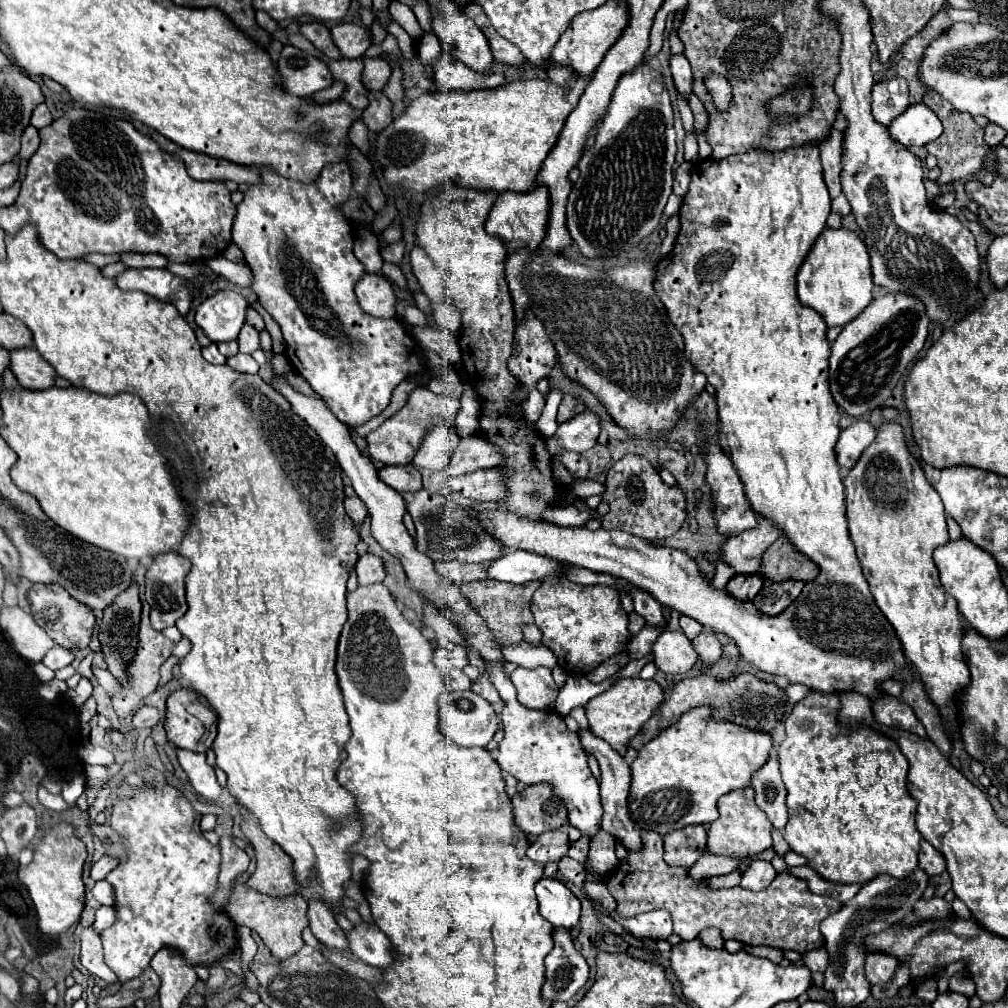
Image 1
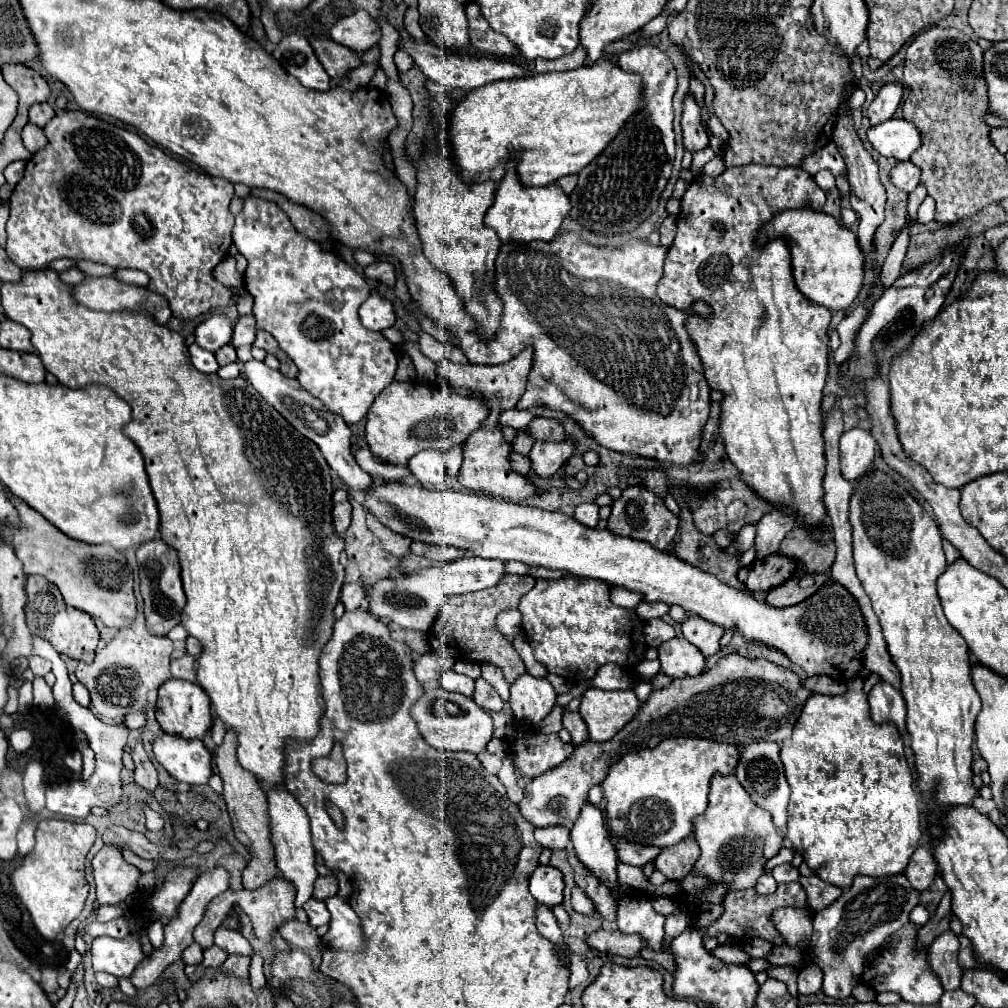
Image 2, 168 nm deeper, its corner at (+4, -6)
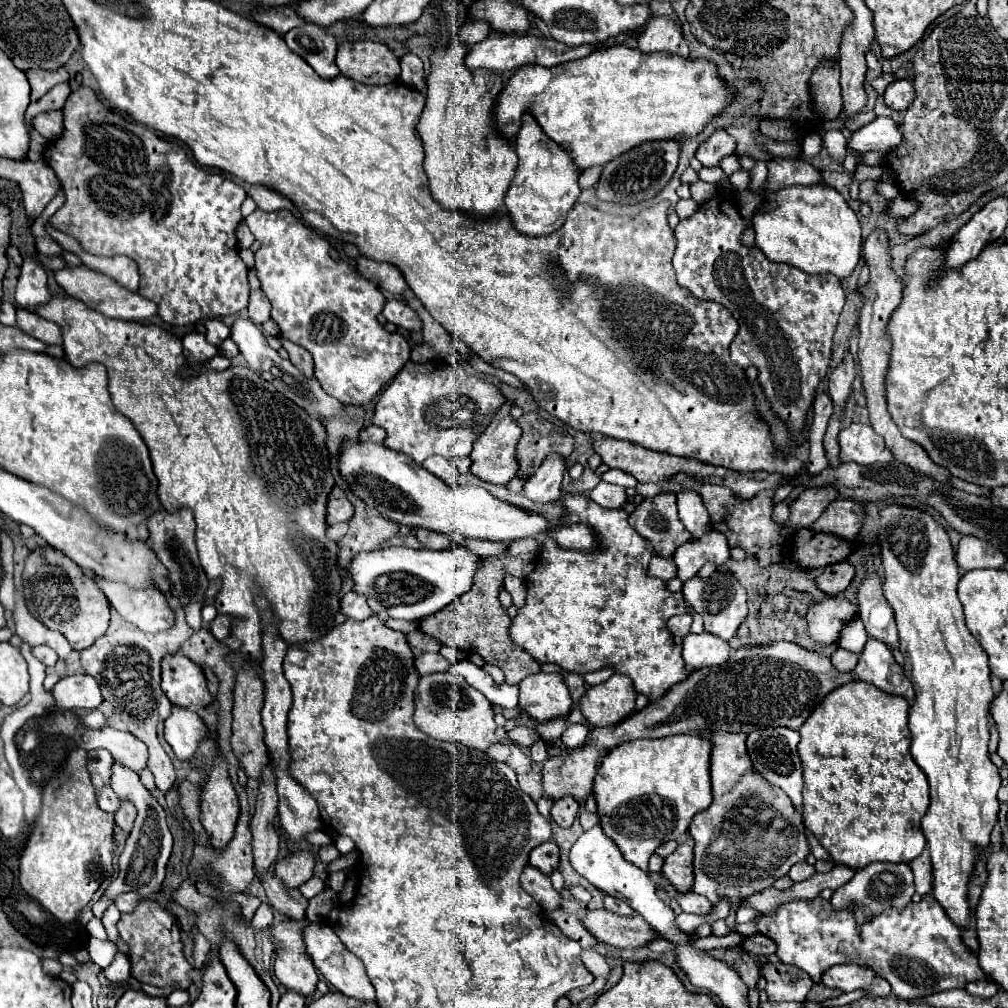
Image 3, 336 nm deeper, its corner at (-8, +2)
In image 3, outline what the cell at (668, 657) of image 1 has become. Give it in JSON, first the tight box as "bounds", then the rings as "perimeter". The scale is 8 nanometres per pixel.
{"bounds":[682,633,730,671],"perimeter":[[[690,633],[688,637],[684,637],[682,647],[684,647],[682,657],[688,669],[692,671],[710,665],[722,665],[730,655],[728,641],[710,633],[700,633],[700,635]]]}

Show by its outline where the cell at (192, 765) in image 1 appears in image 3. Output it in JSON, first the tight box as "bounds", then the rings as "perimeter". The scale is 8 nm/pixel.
{"bounds":[164,705,208,761],"perimeter":[[[172,705],[172,711],[164,721],[164,737],[178,759],[192,761],[198,741],[206,735],[208,727],[194,709]]]}

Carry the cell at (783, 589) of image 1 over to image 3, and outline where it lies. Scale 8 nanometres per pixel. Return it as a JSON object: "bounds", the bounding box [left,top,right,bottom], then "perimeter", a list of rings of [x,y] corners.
{"bounds":[816,561,856,595],"perimeter":[[[842,561],[836,565],[828,565],[824,569],[824,573],[818,575],[816,583],[822,591],[826,591],[830,595],[840,595],[852,583],[854,575],[856,575],[856,569],[848,561]]]}

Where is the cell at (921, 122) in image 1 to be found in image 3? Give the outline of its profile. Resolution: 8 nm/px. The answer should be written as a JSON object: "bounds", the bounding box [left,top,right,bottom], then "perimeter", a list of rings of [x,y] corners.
{"bounds":[846,117,900,153],"perimeter":[[[876,117],[868,125],[854,131],[846,147],[856,153],[868,153],[868,151],[888,153],[888,149],[896,147],[898,143],[900,143],[900,131],[896,129],[896,123],[890,117]]]}

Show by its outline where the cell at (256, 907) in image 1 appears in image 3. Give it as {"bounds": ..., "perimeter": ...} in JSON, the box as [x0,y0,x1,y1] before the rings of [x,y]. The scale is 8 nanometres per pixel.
{"bounds":[274,851,314,887],"perimeter":[[[294,851],[284,859],[278,859],[274,865],[274,873],[284,881],[286,887],[300,887],[312,877],[314,855],[312,851]]]}

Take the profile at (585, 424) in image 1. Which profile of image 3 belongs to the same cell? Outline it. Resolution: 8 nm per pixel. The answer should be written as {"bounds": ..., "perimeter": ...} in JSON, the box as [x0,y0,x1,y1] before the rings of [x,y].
{"bounds":[522,457,566,501],"perimeter":[[[548,457],[544,465],[524,483],[522,493],[532,501],[556,501],[560,497],[560,483],[566,469],[566,461],[560,457]]]}

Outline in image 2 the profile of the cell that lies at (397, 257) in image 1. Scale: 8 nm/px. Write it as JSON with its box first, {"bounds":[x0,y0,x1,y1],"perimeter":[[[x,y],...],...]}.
{"bounds":[364,259,396,285],"perimeter":[[[378,259],[372,265],[368,265],[364,269],[364,275],[368,279],[374,279],[374,281],[380,281],[380,283],[386,283],[386,285],[394,285],[394,281],[396,281],[394,267],[388,261],[382,261],[382,259]]]}

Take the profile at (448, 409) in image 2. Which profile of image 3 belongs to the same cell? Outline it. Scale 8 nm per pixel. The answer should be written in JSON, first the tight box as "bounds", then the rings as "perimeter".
{"bounds":[374,361,506,463],"perimeter":[[[408,361],[380,393],[374,425],[386,431],[384,445],[388,449],[406,453],[416,463],[422,463],[430,455],[442,455],[452,461],[470,455],[472,443],[504,403],[506,397],[496,385],[468,375],[462,365],[444,361]]]}

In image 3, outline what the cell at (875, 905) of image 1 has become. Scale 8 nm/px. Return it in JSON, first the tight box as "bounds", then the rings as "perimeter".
{"bounds":[832,863,914,923],"perimeter":[[[872,863],[856,871],[852,881],[836,889],[832,895],[832,903],[836,909],[852,905],[858,923],[864,923],[866,919],[882,913],[888,907],[902,909],[904,905],[910,903],[912,895],[914,895],[914,875],[906,863]]]}

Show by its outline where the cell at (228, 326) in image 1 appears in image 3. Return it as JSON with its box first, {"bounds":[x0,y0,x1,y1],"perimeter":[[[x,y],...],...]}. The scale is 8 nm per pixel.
{"bounds":[206,319,230,345],"perimeter":[[[208,319],[206,321],[206,339],[212,345],[220,345],[226,337],[230,337],[230,327],[222,323],[220,319]]]}

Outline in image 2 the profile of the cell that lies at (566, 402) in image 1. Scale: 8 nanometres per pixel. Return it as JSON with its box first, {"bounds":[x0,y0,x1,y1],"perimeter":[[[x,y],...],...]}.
{"bounds":[528,417,564,441],"perimeter":[[[538,417],[528,425],[528,429],[538,441],[562,441],[564,439],[564,427],[556,419]]]}

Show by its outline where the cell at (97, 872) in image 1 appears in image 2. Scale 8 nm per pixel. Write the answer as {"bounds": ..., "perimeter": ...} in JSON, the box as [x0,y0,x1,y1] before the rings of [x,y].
{"bounds":[92,845,140,903],"perimeter":[[[104,845],[92,859],[98,903],[120,903],[138,887],[140,871],[122,859],[120,849]]]}

